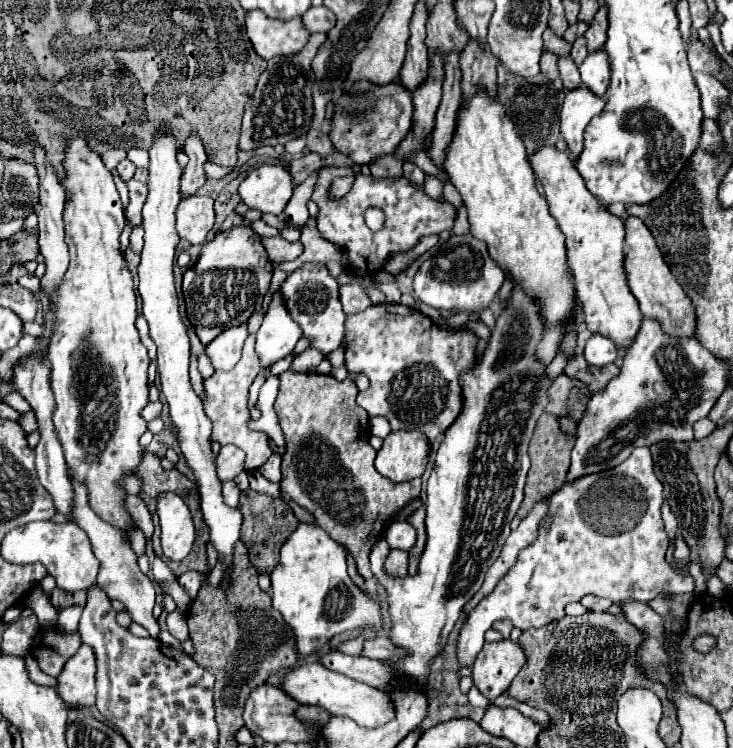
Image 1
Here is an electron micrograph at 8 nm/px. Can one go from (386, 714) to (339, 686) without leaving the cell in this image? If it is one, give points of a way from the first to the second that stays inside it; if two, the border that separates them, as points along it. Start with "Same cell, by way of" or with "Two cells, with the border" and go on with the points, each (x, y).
Same cell, by way of (360, 706)

